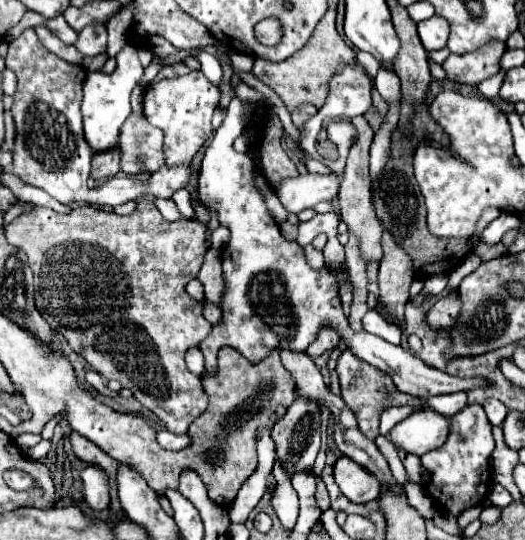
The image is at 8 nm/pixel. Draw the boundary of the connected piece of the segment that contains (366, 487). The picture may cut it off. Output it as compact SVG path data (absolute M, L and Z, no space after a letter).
M341 456L335 466L335 482L343 496L347 496L355 504L367 504L371 500L377 500L379 496L379 480L367 472L363 466L355 464L353 460L347 460L347 456Z

